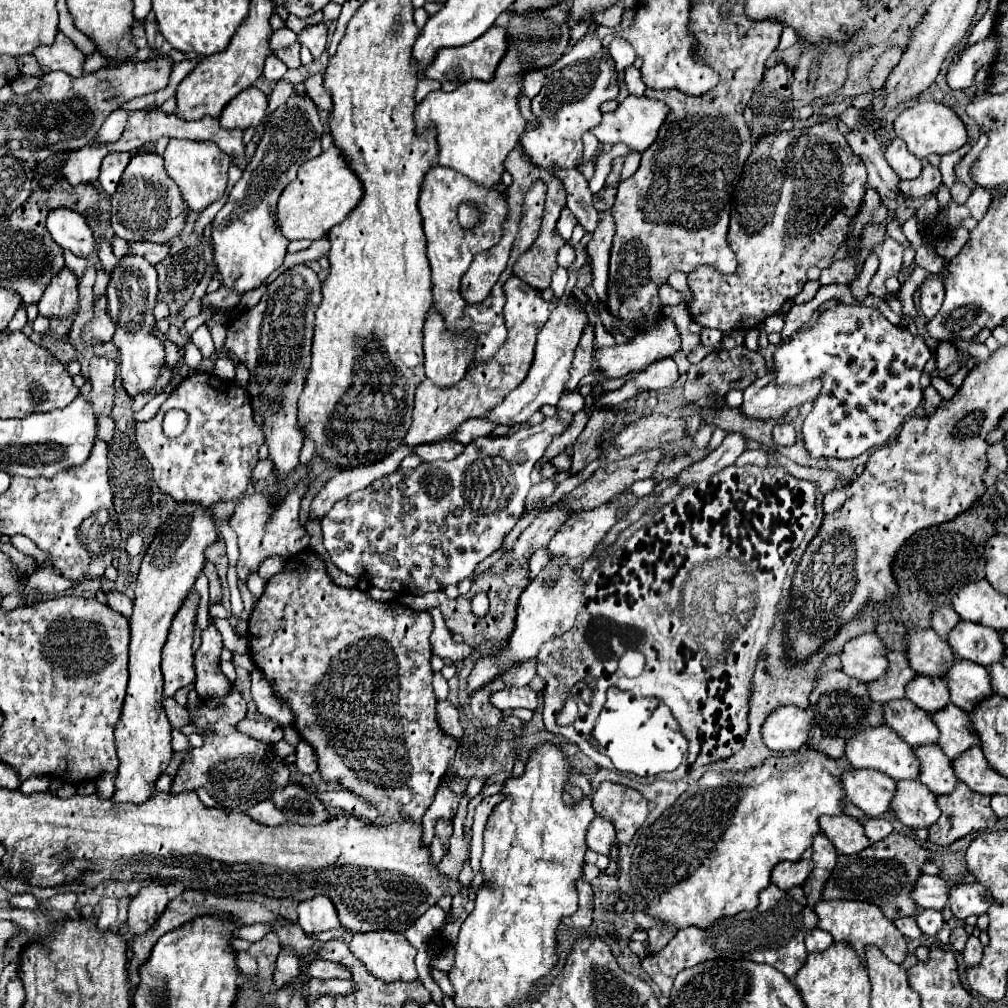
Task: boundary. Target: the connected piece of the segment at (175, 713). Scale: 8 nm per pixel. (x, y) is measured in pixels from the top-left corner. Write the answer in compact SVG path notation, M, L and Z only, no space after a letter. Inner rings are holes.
M167 698L163 702L163 706L165 706L165 714L169 714L169 722L171 722L173 728L181 728L181 726L185 726L185 724L191 722L187 708L179 706L173 698Z

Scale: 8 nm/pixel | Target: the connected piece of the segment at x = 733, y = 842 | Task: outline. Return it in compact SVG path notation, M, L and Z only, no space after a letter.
M801 748L791 756L769 758L761 768L749 772L705 772L657 822L637 836L631 858L631 882L647 898L649 914L679 930L689 924L707 928L719 918L755 910L759 892L771 884L775 864L783 860L795 862L811 848L813 836L821 832L819 816L843 814L841 804L847 802L847 796L843 796L841 776L847 770L853 770L847 760L839 762L817 750Z

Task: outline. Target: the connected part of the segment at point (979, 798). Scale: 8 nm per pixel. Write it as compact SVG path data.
M963 782L957 784L955 792L937 796L937 804L941 818L929 828L929 842L939 846L949 846L977 830L991 830L997 822L989 806L989 796L975 794Z

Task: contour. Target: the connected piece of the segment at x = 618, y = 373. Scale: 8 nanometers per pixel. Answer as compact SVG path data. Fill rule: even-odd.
M661 318L655 326L649 326L647 330L639 332L633 340L625 344L615 344L609 348L595 348L593 352L593 366L601 368L607 378L623 378L631 376L633 372L645 370L649 364L663 360L663 358L673 358L681 350L681 336L675 328L675 324L669 318Z

